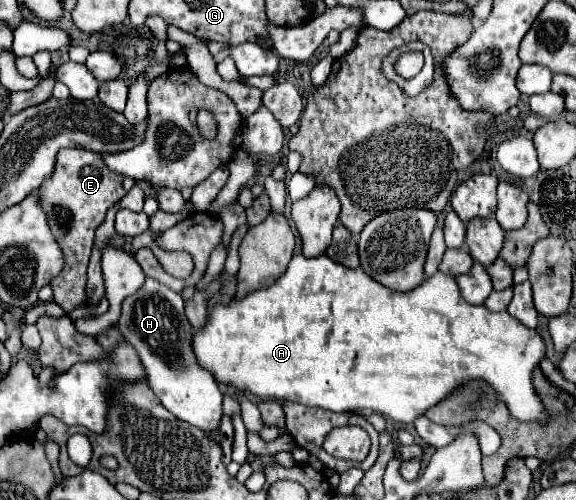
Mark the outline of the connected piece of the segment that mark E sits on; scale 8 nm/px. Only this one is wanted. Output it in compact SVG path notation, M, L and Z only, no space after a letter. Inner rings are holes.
M62 149L58 153L56 173L52 173L50 181L44 181L44 185L38 189L40 205L48 215L52 235L56 237L66 257L62 273L50 283L54 291L54 303L58 303L66 313L88 301L86 267L90 259L90 247L94 243L94 233L98 225L102 225L106 211L112 205L116 205L134 187L134 183L136 183L134 179L110 171L102 159L102 153L84 149L80 151Z

